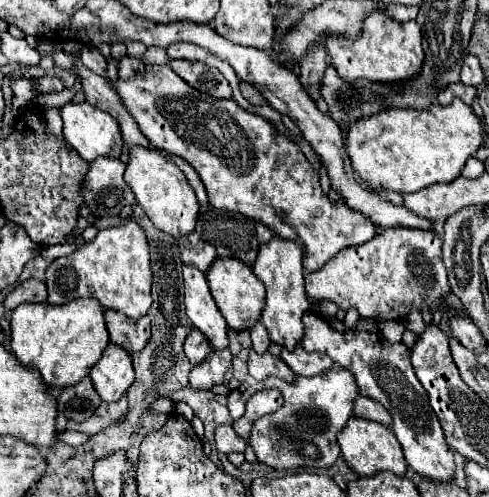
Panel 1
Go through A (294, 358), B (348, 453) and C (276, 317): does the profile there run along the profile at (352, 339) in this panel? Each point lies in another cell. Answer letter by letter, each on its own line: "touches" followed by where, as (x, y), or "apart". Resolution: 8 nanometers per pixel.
A: touches (319, 352)
B: touches (399, 444)
C: touches (303, 326)

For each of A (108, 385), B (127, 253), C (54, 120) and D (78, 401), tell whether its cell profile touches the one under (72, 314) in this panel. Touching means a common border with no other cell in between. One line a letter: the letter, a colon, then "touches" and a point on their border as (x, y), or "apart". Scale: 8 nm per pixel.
A: touches (99, 359)
B: touches (78, 298)
C: apart
D: touches (76, 382)

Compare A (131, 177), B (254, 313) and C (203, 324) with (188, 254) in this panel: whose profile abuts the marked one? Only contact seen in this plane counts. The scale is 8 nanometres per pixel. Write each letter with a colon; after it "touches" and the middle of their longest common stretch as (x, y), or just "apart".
A: touches (185, 234)
B: touches (211, 265)
C: touches (196, 267)

